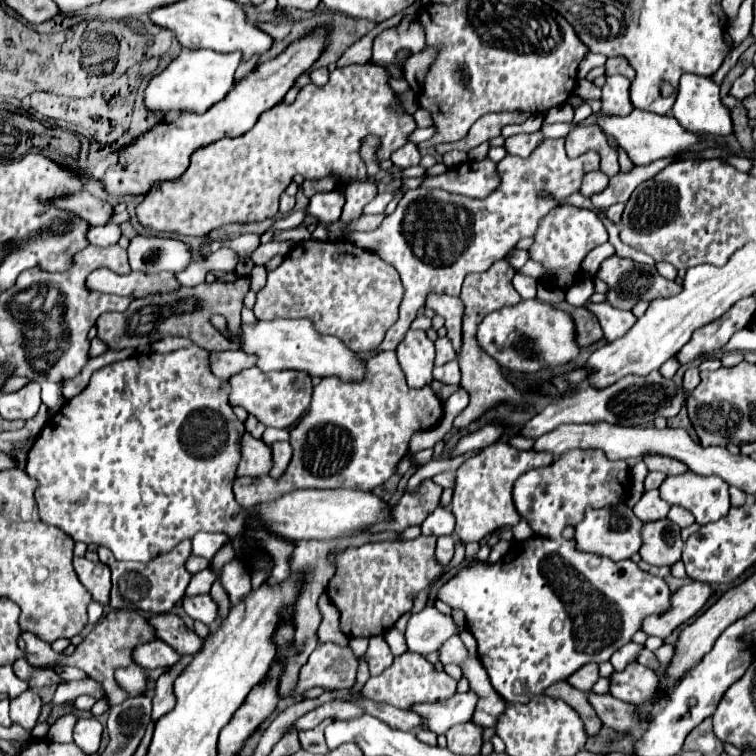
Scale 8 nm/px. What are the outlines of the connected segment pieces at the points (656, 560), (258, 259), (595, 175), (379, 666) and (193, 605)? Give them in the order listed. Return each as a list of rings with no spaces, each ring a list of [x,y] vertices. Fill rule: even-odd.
[[[669,519],[645,523],[641,529],[643,545],[639,549],[639,555],[645,563],[655,567],[671,567],[681,559],[681,527],[675,525]]]
[[[286,240],[282,242],[268,242],[266,244],[261,244],[251,255],[251,259],[255,265],[265,265],[271,257],[277,254],[287,255],[291,250],[291,247],[295,245],[293,240]]]
[[[591,171],[591,173],[587,173],[587,175],[583,177],[581,193],[583,193],[585,197],[591,197],[593,193],[603,191],[603,189],[607,187],[607,183],[609,183],[609,177],[607,177],[605,173],[601,173],[601,171]]]
[[[381,635],[369,639],[369,649],[367,649],[367,653],[365,653],[365,659],[367,659],[367,663],[369,663],[371,675],[383,673],[383,671],[393,663],[391,649],[389,649],[389,645],[385,643],[385,639],[383,639]]]
[[[197,595],[197,597],[185,597],[183,609],[193,621],[201,621],[205,625],[213,625],[219,617],[217,603],[211,599],[211,595]]]

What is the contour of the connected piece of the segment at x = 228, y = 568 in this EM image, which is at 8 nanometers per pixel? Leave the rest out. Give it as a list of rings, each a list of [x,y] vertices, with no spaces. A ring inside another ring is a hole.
[[[239,559],[229,561],[229,563],[221,569],[219,581],[223,583],[223,589],[227,591],[227,595],[229,595],[229,599],[231,599],[233,605],[237,605],[239,599],[243,599],[243,597],[251,591],[249,571],[247,571],[245,563],[239,561]]]

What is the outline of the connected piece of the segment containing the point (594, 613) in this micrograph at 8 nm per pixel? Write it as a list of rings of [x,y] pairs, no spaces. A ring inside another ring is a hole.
[[[533,535],[525,541],[515,541],[507,555],[493,565],[477,563],[459,569],[455,577],[441,585],[437,597],[465,613],[467,629],[477,639],[479,659],[495,691],[509,703],[527,703],[531,695],[539,695],[555,681],[567,679],[585,663],[609,661],[619,647],[631,641],[647,615],[659,615],[669,609],[671,591],[661,577],[643,573],[631,559],[615,563],[607,557],[577,551],[575,541]],[[555,621],[561,623],[559,631],[553,629]],[[517,683],[523,685],[521,695],[515,695]]]

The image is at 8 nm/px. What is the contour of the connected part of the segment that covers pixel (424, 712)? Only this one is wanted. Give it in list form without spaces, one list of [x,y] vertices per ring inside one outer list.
[[[467,691],[453,695],[447,701],[411,705],[409,711],[417,713],[423,719],[423,729],[433,731],[435,735],[445,735],[447,729],[451,729],[453,725],[471,721],[475,703],[477,703],[477,695]]]

